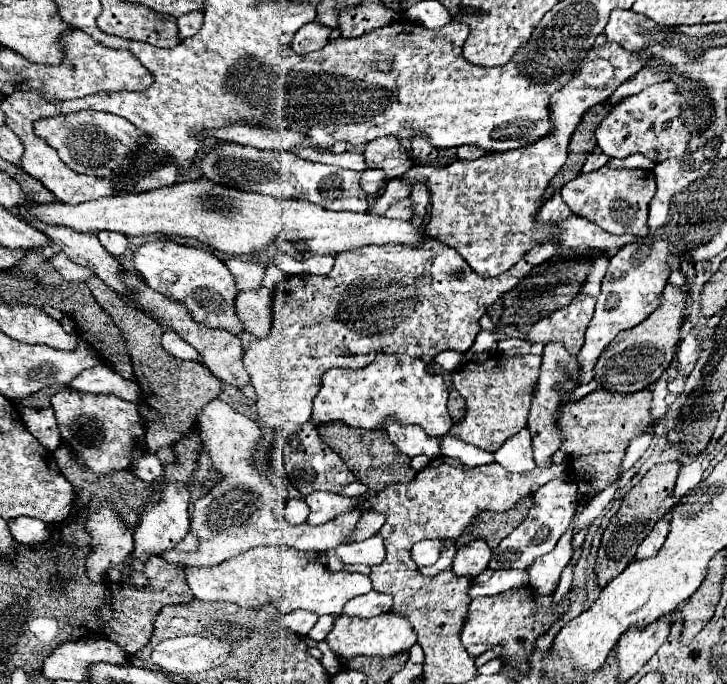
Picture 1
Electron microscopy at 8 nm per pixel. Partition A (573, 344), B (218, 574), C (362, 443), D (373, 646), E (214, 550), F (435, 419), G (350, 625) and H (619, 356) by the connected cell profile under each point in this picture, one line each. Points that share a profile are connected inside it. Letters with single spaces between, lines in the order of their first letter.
A
B
C
D G
E
F
H

